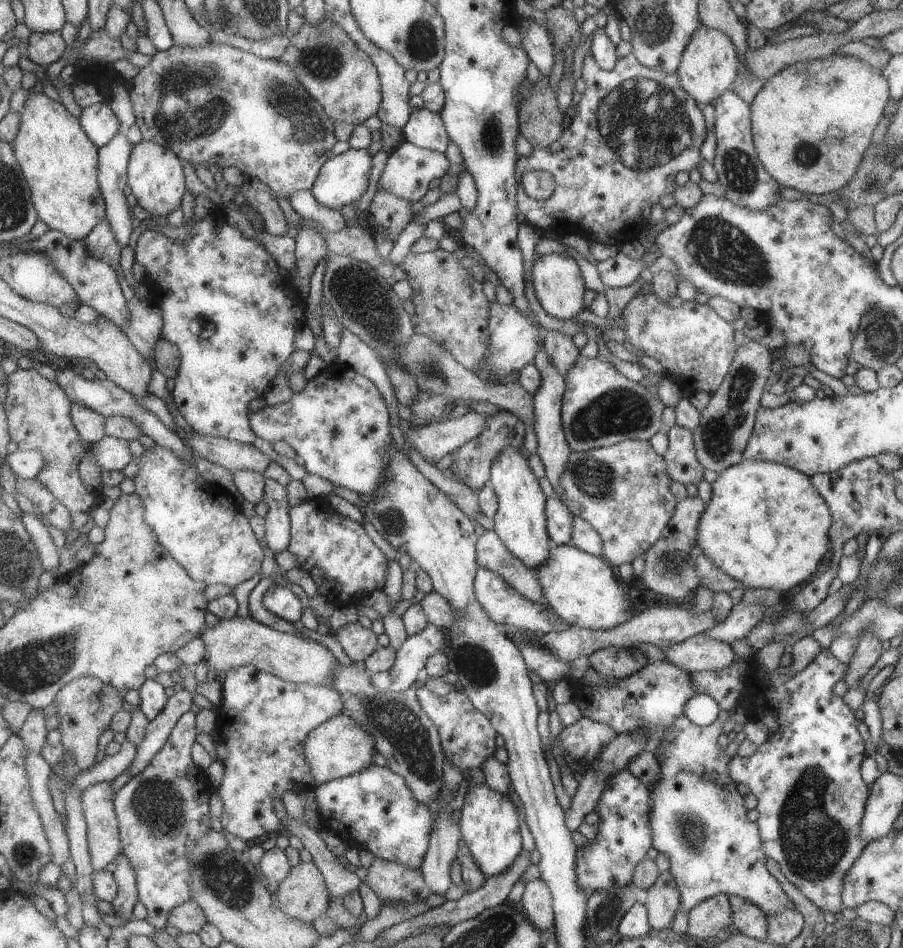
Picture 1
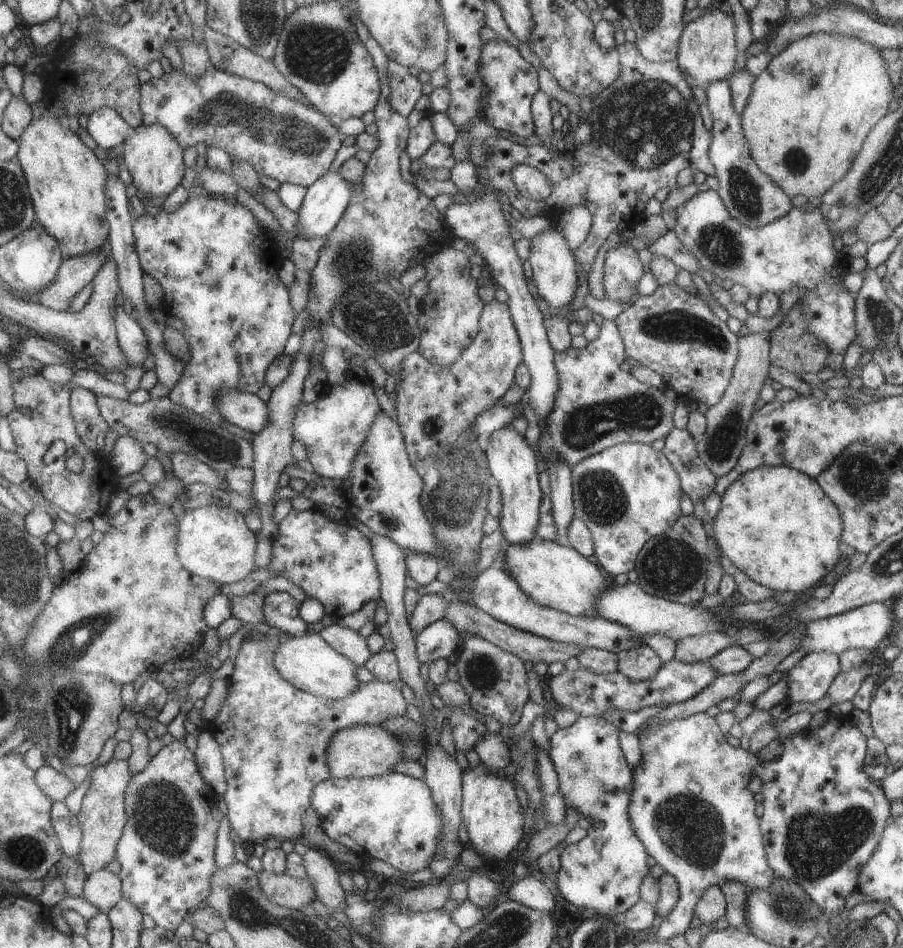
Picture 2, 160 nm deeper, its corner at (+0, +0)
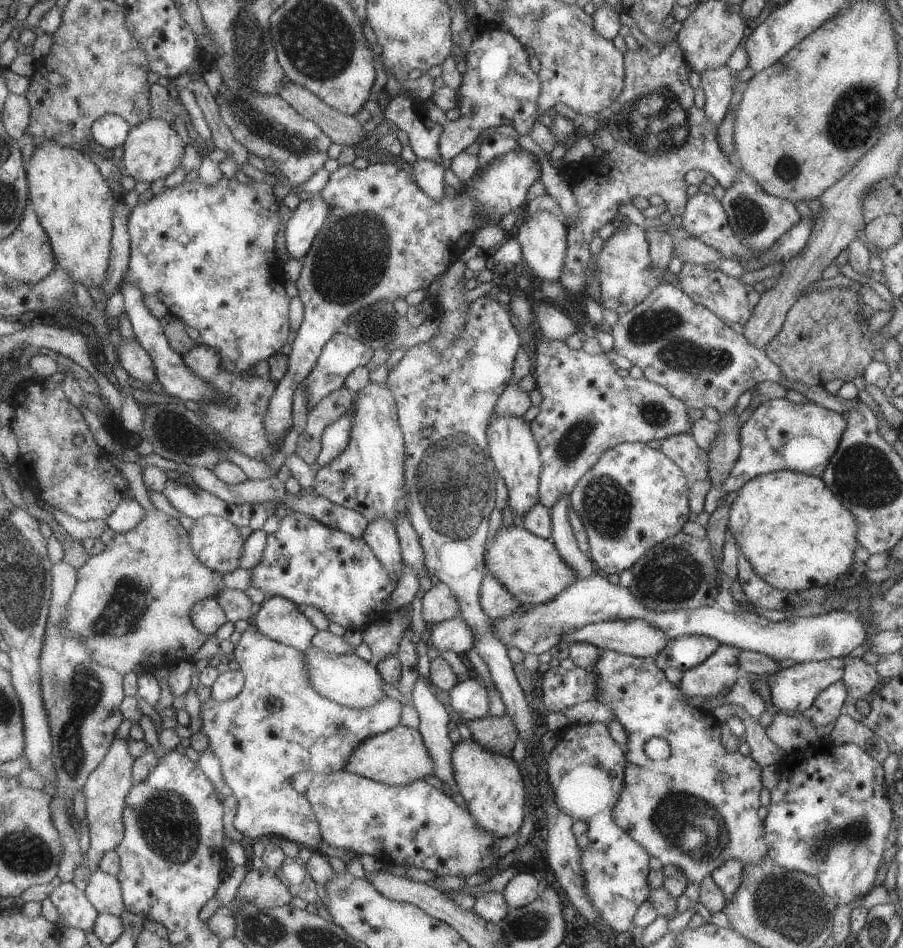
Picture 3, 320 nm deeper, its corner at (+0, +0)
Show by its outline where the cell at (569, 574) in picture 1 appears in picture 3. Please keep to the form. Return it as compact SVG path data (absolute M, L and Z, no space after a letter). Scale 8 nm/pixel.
M519 523L497 529L484 557L487 574L493 575L520 605L543 604L577 580L550 539L535 536Z

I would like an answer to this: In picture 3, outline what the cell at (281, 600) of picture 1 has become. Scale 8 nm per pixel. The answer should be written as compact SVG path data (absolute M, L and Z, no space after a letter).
M283 597L266 598L250 621L251 627L272 641L305 653L310 640L318 631L312 622L299 612L298 606Z

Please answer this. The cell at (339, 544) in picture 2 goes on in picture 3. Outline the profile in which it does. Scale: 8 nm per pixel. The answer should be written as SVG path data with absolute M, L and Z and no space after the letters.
M293 511L279 519L279 528L275 532L266 533L266 545L261 558L248 572L250 586L261 590L265 599L278 596L297 606L313 605L330 623L350 631L361 631L369 622L380 623L385 620L389 616L387 600L396 586L362 538L353 538L336 528L318 523L310 516Z

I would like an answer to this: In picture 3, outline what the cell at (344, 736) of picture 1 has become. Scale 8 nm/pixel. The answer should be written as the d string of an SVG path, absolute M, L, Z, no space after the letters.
M401 724L390 728L383 734L370 736L358 744L350 753L344 769L378 783L395 786L420 781L425 776L434 774L429 751L426 749L418 729L404 727Z

